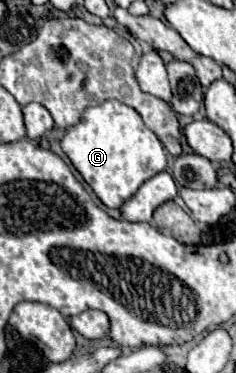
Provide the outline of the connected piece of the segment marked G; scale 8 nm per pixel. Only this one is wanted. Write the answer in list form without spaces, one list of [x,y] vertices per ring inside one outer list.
[[[116,99],[88,107],[80,121],[66,129],[60,143],[62,151],[94,189],[98,199],[112,209],[118,209],[144,181],[166,169],[166,151],[162,141],[144,125],[136,109]]]

